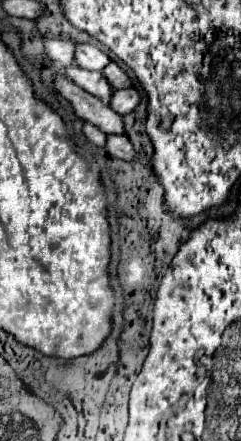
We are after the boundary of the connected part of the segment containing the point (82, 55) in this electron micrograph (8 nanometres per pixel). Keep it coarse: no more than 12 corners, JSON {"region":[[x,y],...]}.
{"region":[[76,45],[74,61],[88,71],[102,71],[110,59],[98,47]]}

